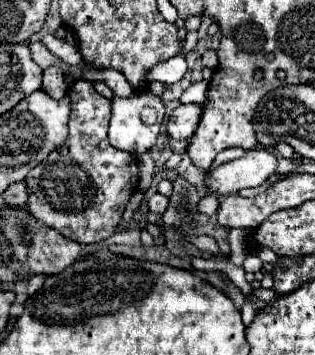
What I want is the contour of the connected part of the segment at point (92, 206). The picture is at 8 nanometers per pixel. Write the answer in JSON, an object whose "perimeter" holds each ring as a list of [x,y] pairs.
{"perimeter":[[[83,79],[73,83],[67,95],[71,99],[69,137],[65,145],[55,149],[49,159],[39,163],[27,175],[27,211],[67,239],[89,245],[105,241],[117,231],[125,205],[137,189],[139,169],[133,155],[119,153],[119,149],[109,145],[107,125],[111,101],[99,95],[95,87]]]}

